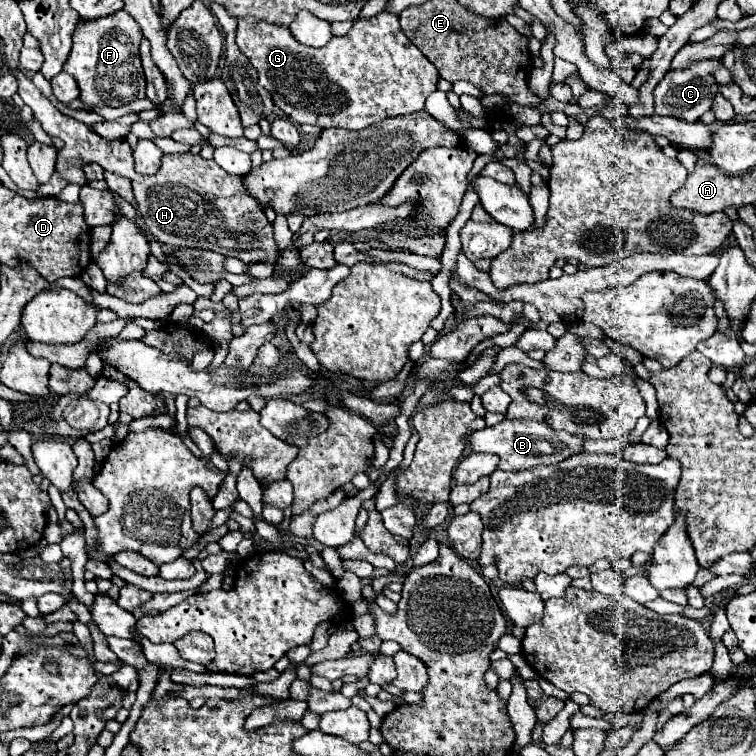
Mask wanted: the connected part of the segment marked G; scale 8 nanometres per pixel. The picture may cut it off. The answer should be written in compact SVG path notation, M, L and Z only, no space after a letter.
M381 12L369 20L355 20L353 28L341 36L331 38L323 48L311 48L299 44L287 28L267 22L253 22L253 18L239 20L237 46L247 54L251 64L259 72L259 84L267 88L273 102L295 124L315 124L319 128L347 128L363 130L379 124L389 116L411 114L423 110L425 98L437 90L437 68L421 54L421 50L407 40L399 26L399 18L389 12Z

